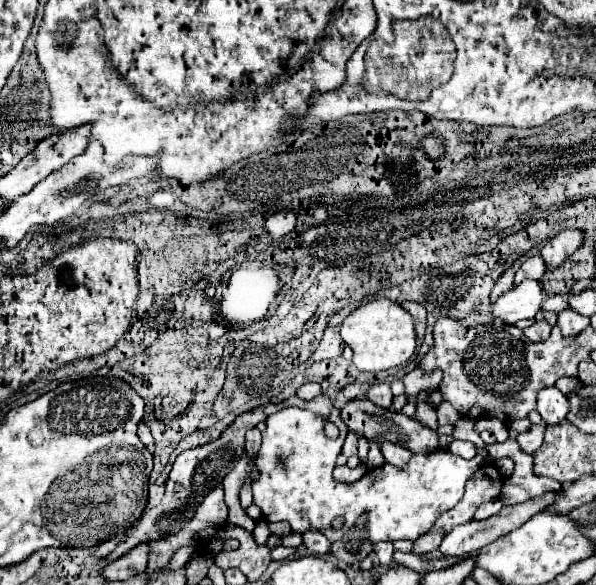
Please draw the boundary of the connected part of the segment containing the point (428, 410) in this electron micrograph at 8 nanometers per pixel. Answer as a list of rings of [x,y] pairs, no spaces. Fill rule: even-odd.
[[[427,390],[417,394],[417,412],[415,412],[415,420],[429,426],[429,428],[437,428],[437,418],[435,418],[435,408],[427,402]]]

